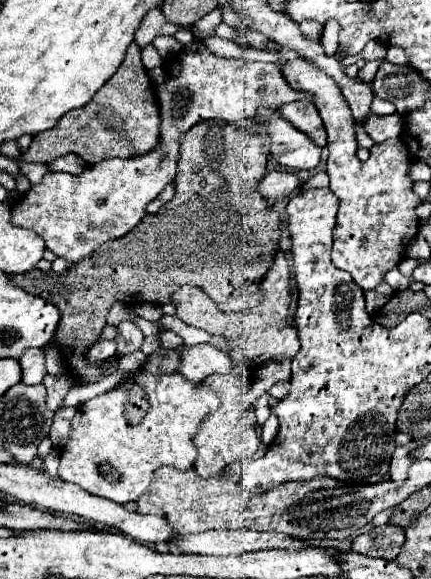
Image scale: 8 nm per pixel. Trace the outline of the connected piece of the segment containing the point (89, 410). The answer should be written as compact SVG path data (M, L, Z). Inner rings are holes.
M138 372L128 374L124 384L118 384L110 392L106 392L102 396L96 396L96 398L80 404L76 408L76 416L72 418L70 438L60 448L58 476L62 480L78 484L80 488L84 488L86 492L90 492L94 496L102 496L102 498L108 498L108 500L118 502L118 504L126 504L126 502L138 500L146 492L146 488L148 488L148 484L152 480L154 470L158 470L160 466L172 466L172 468L178 468L182 472L194 468L194 462L196 462L194 436L196 436L198 426L202 424L202 420L208 414L212 414L218 406L220 406L220 398L216 396L216 392L212 388L206 386L204 380L202 382L190 382L180 372L178 374L158 374L158 378L156 378L156 374L138 374ZM130 384L142 386L142 390L146 392L148 402L150 402L148 414L136 426L128 424L126 418L124 418L124 406L128 402L128 386ZM100 464L110 464L118 472L118 478L116 480L104 478L100 474L100 470L98 470Z

